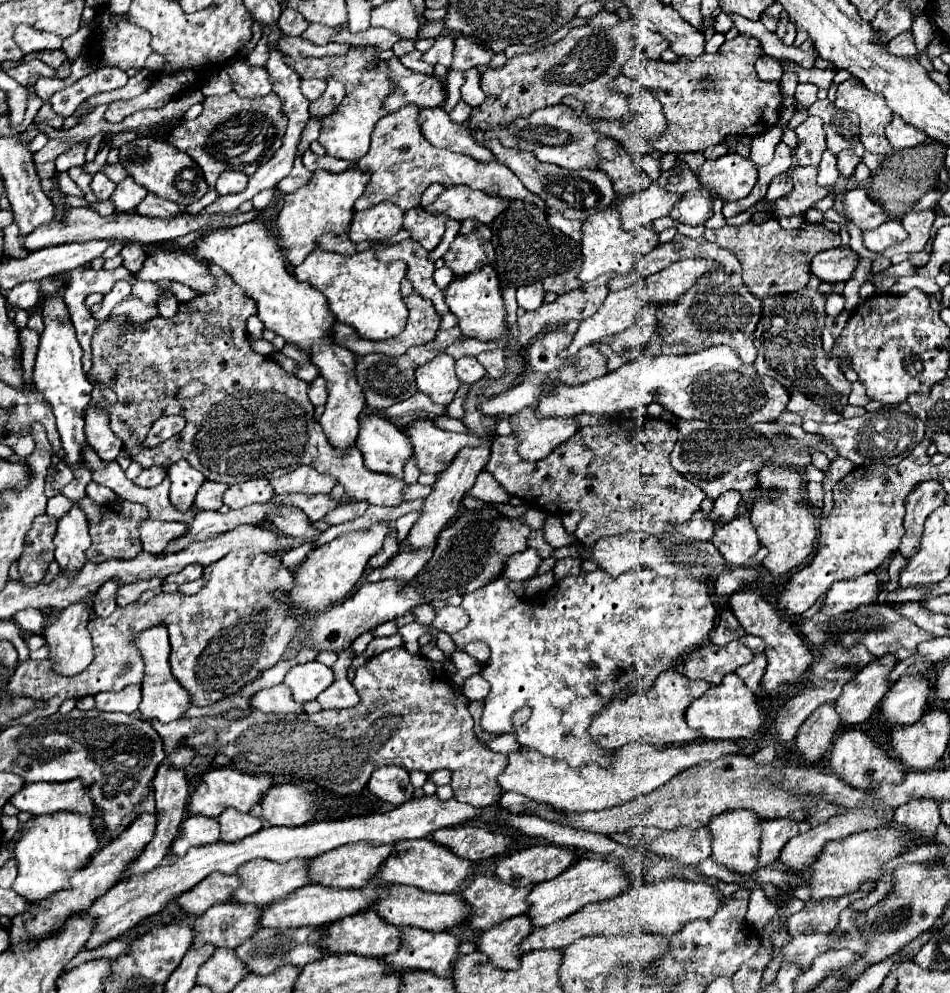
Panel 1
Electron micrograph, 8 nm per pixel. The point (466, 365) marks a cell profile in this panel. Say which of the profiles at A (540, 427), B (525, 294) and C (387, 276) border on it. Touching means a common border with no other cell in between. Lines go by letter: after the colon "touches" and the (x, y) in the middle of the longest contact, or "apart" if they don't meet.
A: apart
B: apart
C: apart

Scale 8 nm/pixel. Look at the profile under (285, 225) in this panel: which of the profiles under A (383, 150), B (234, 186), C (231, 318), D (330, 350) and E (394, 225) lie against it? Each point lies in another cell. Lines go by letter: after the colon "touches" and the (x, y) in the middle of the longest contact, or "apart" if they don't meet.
A: touches (364, 187)
B: apart
C: apart
D: touches (281, 248)
E: touches (351, 221)

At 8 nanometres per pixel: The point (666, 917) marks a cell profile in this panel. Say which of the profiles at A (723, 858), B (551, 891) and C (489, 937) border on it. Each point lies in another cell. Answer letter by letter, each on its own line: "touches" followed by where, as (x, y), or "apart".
A: apart
B: touches (583, 908)
C: touches (523, 940)

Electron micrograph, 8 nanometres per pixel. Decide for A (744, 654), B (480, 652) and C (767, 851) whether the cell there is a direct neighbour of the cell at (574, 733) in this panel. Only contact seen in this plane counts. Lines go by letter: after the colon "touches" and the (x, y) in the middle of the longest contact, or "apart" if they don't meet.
A: touches (692, 649)
B: touches (488, 648)
C: apart

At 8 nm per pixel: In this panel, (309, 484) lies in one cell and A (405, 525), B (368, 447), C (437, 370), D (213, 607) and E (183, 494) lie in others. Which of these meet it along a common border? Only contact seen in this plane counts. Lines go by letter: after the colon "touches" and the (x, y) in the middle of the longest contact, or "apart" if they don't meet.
A: apart
B: apart
C: apart
D: apart
E: apart

